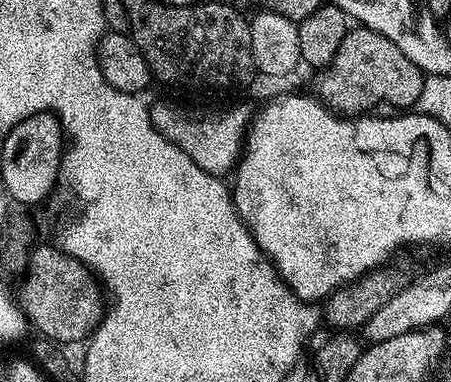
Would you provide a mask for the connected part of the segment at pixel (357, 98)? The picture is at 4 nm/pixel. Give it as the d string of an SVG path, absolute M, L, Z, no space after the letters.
M362 26L352 27L345 34L337 54L333 54L326 68L318 69L314 95L328 108L345 116L361 116L370 113L378 104L396 104L396 109L407 110L418 103L425 73L385 34Z

